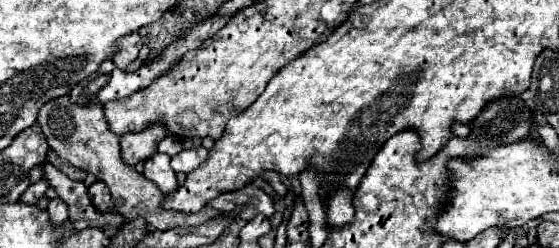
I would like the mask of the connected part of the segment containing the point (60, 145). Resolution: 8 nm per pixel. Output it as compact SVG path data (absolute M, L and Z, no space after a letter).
M59 96L51 102L47 102L39 110L37 118L39 126L43 128L43 134L47 138L47 144L69 164L95 174L97 180L105 182L111 190L115 212L125 216L127 220L143 217L147 226L153 230L159 230L159 224L177 224L177 226L193 226L193 214L181 214L177 210L161 210L161 190L149 182L143 174L137 174L133 166L125 166L121 162L119 154L119 138L109 132L109 126L103 116L103 106L99 102L91 102L89 106L77 106L69 100L69 96Z

